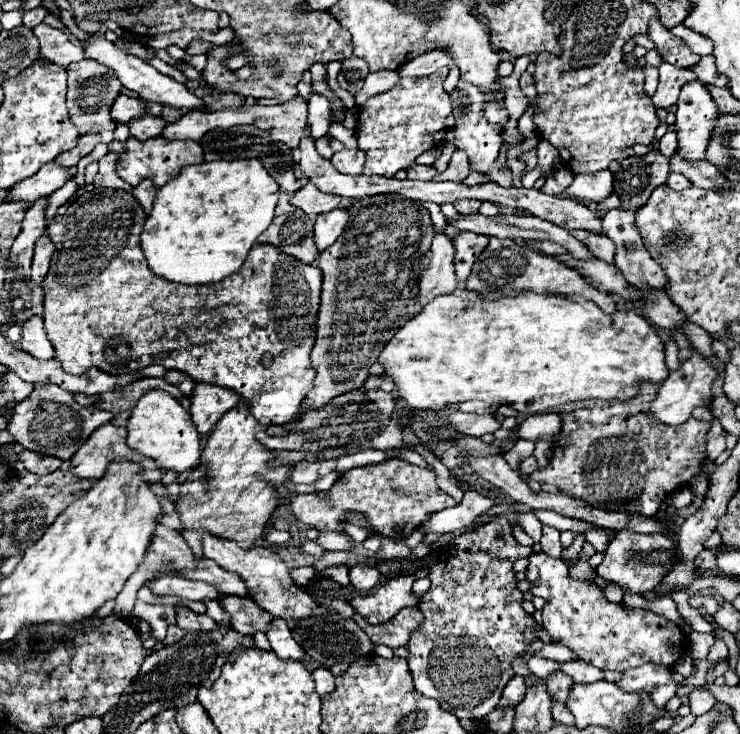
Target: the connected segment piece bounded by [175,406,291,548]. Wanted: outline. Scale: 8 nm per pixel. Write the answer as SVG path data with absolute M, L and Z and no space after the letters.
M237 406L235 412L229 412L225 414L217 426L213 428L213 432L209 434L207 438L207 444L201 452L201 472L203 476L201 478L195 478L195 480L187 480L183 482L181 486L181 498L179 502L175 502L175 510L179 512L181 516L181 522L183 522L183 536L187 540L199 540L199 536L203 532L211 532L219 538L229 538L229 540L235 540L241 548L251 548L253 542L263 534L263 528L269 520L269 516L273 514L275 506L277 506L277 488L287 480L289 472L291 472L291 466L277 466L273 468L271 462L275 460L275 452L261 446L261 442L257 442L257 432L267 432L267 434L285 434L289 424L285 426L263 426L259 422L253 420L253 416L243 416L239 412L239 408L243 406Z

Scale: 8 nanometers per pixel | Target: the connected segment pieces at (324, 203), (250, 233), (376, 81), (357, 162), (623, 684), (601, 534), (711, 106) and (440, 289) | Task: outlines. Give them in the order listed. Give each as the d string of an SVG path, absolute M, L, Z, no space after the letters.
M307 182L301 190L297 190L291 198L291 204L301 208L305 214L323 214L329 212L333 208L345 206L347 200L341 196L333 196L333 194L325 194L321 190L317 190L311 182Z
M215 160L185 166L177 178L157 190L151 214L141 232L141 248L149 268L171 282L213 284L241 268L257 236L271 224L279 198L279 186L259 160Z
M383 70L383 72L371 72L367 78L365 78L365 86L361 88L361 92L355 94L355 102L357 106L365 104L369 98L377 96L377 94L383 94L387 90L391 90L397 82L399 82L401 74L399 70Z
M343 148L341 152L335 152L331 158L331 164L343 172L343 174L361 174L365 162L365 152L359 148Z
M643 664L639 670L627 670L615 684L625 692L647 692L657 708L665 708L681 686L673 680L671 668L657 664Z
M595 528L591 532L585 532L585 540L593 544L597 552L605 552L611 538L613 538L613 530L605 530L605 528Z
M699 80L687 82L677 100L675 130L681 152L691 160L705 160L705 144L713 130L713 116L717 116L717 104L707 86Z
M435 234L433 246L431 246L431 264L421 274L421 280L419 280L421 306L425 306L435 296L449 294L457 288L453 256L455 256L453 240L445 234Z

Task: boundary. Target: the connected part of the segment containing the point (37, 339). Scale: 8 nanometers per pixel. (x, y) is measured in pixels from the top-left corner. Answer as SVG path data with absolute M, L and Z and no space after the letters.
M31 316L29 320L23 322L21 328L23 328L23 336L21 336L19 348L23 352L29 352L31 356L41 358L41 360L49 360L55 356L53 344L47 340L41 316Z

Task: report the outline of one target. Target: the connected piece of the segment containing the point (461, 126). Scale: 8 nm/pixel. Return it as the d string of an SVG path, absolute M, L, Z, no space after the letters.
M459 80L457 88L453 92L449 92L451 96L451 106L453 106L453 118L455 118L455 128L453 128L453 136L455 136L455 146L459 150L463 150L469 156L471 162L471 170L487 174L491 178L491 182L501 184L501 186L513 186L511 182L511 172L503 170L501 166L497 166L497 154L501 148L501 130L497 126L493 126L491 122L485 120L485 108L491 100L495 100L499 106L503 104L503 96L499 92L483 92L479 90L475 84Z

